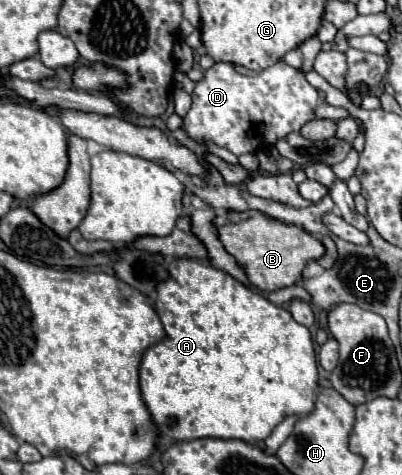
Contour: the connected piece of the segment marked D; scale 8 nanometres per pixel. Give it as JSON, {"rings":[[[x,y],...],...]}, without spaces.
{"rings":[[[282,60],[276,62],[274,66],[262,70],[256,76],[238,74],[232,64],[216,62],[212,68],[204,70],[204,78],[200,82],[196,82],[196,88],[192,94],[192,108],[184,116],[184,130],[196,142],[212,140],[214,144],[240,156],[240,154],[256,152],[260,148],[260,140],[264,140],[266,144],[274,144],[276,140],[284,138],[286,134],[298,132],[306,122],[310,122],[314,118],[316,104],[318,104],[316,88],[312,88],[304,80],[302,72],[298,72],[296,68],[288,66]]]}

